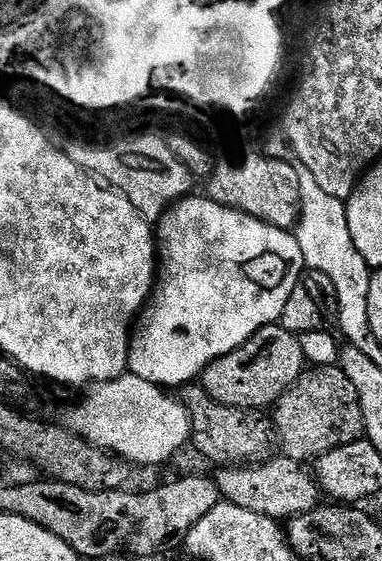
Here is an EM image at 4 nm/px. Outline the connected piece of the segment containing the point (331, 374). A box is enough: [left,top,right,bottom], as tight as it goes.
[272,364,366,463]

